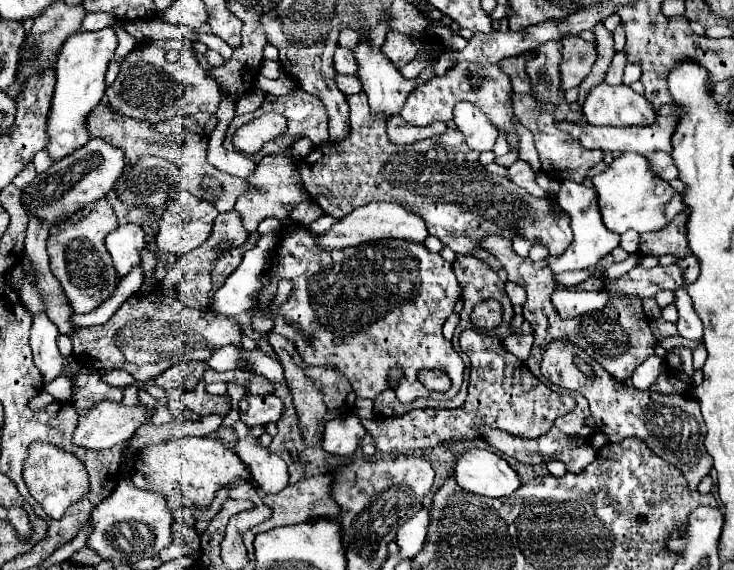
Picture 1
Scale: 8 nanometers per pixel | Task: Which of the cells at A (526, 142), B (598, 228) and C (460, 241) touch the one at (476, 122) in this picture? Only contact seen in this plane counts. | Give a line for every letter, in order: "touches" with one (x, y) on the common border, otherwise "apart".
A: apart
B: apart
C: touches (466, 143)

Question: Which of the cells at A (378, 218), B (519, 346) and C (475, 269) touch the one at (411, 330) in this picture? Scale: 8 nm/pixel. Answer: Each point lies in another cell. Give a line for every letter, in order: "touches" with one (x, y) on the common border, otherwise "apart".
A: touches (364, 243)
B: apart
C: touches (457, 280)

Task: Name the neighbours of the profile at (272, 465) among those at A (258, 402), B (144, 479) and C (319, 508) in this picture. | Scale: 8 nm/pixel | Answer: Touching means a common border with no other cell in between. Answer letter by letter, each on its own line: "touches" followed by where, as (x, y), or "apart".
A: touches (244, 423)
B: touches (243, 463)
C: touches (281, 490)

